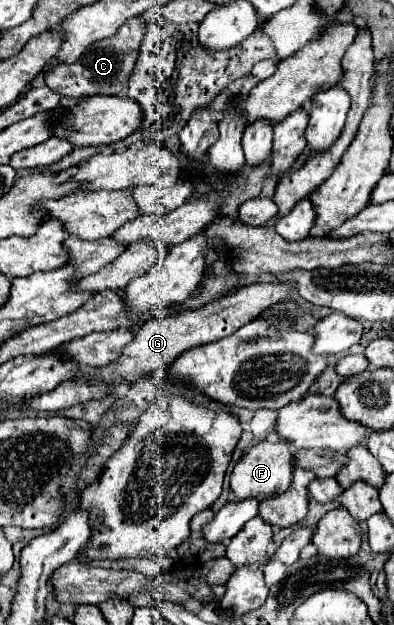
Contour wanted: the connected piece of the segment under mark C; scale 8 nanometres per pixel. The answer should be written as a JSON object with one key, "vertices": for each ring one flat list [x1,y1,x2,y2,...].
{"vertices":[[140,17,128,19,112,37,96,41,90,49,72,65,56,65,46,73,46,85,62,97,92,97,92,95,118,95,128,85,128,77,134,69,142,37,146,33]]}

